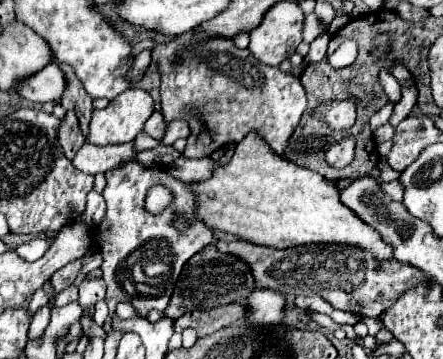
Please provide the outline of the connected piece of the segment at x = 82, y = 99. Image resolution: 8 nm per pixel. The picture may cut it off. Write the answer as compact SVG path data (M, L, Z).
M59 63L61 71L65 73L65 93L61 97L61 105L65 109L71 109L75 111L79 123L81 123L81 131L83 135L89 133L89 121L91 121L91 113L93 113L93 99L89 97L89 93L83 89L83 83L77 79L77 75L73 73L73 69L69 65L63 65Z

